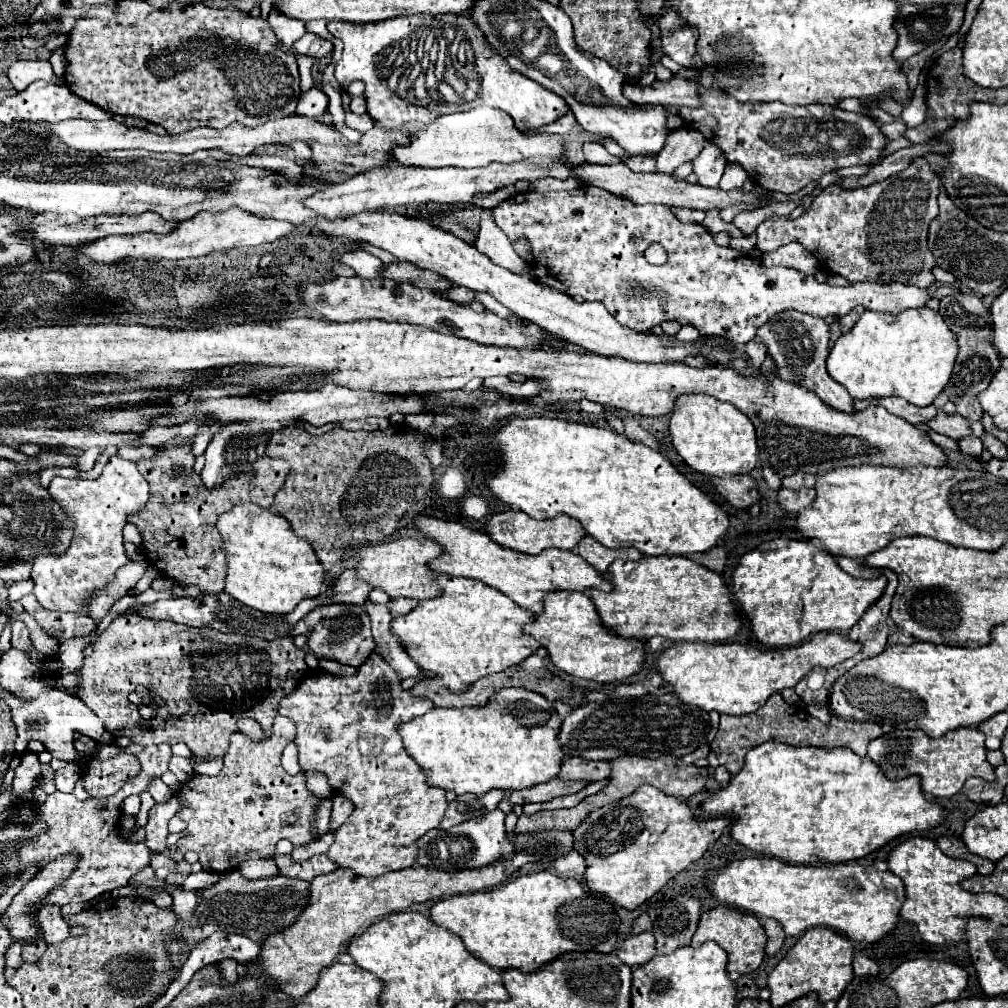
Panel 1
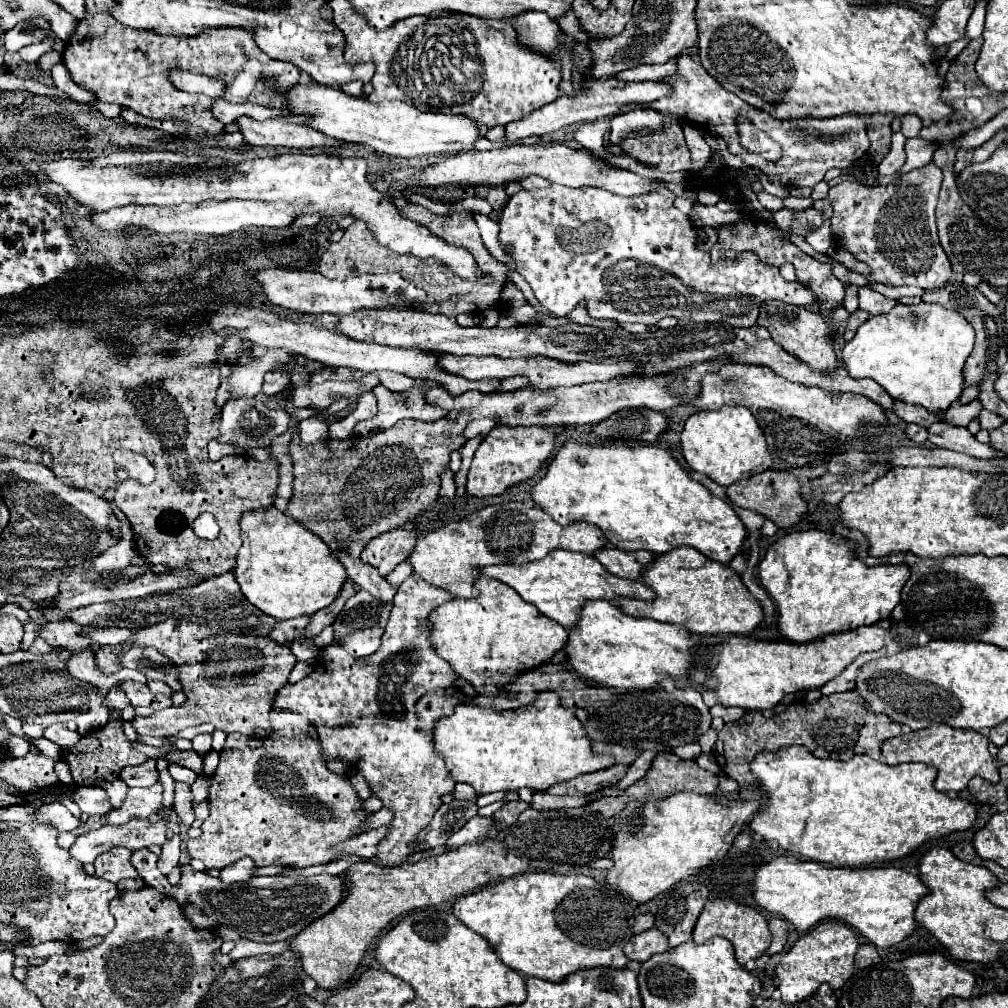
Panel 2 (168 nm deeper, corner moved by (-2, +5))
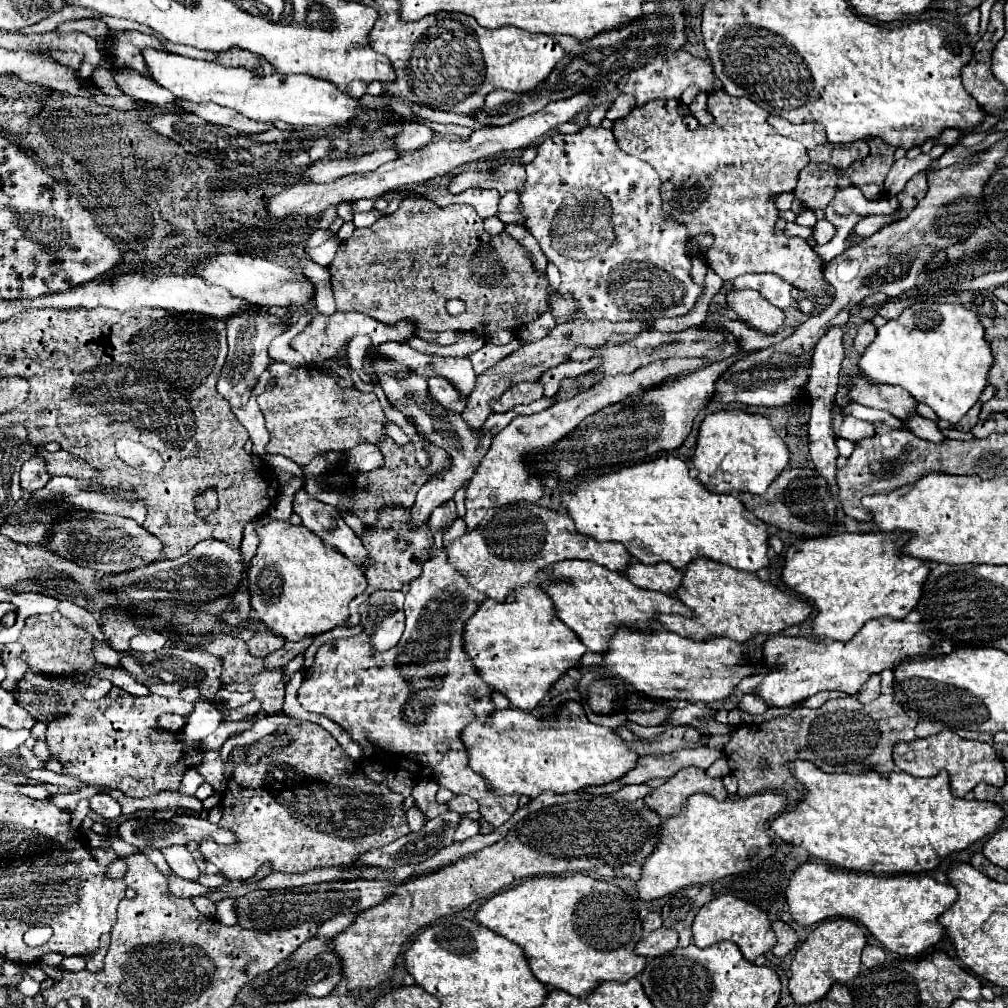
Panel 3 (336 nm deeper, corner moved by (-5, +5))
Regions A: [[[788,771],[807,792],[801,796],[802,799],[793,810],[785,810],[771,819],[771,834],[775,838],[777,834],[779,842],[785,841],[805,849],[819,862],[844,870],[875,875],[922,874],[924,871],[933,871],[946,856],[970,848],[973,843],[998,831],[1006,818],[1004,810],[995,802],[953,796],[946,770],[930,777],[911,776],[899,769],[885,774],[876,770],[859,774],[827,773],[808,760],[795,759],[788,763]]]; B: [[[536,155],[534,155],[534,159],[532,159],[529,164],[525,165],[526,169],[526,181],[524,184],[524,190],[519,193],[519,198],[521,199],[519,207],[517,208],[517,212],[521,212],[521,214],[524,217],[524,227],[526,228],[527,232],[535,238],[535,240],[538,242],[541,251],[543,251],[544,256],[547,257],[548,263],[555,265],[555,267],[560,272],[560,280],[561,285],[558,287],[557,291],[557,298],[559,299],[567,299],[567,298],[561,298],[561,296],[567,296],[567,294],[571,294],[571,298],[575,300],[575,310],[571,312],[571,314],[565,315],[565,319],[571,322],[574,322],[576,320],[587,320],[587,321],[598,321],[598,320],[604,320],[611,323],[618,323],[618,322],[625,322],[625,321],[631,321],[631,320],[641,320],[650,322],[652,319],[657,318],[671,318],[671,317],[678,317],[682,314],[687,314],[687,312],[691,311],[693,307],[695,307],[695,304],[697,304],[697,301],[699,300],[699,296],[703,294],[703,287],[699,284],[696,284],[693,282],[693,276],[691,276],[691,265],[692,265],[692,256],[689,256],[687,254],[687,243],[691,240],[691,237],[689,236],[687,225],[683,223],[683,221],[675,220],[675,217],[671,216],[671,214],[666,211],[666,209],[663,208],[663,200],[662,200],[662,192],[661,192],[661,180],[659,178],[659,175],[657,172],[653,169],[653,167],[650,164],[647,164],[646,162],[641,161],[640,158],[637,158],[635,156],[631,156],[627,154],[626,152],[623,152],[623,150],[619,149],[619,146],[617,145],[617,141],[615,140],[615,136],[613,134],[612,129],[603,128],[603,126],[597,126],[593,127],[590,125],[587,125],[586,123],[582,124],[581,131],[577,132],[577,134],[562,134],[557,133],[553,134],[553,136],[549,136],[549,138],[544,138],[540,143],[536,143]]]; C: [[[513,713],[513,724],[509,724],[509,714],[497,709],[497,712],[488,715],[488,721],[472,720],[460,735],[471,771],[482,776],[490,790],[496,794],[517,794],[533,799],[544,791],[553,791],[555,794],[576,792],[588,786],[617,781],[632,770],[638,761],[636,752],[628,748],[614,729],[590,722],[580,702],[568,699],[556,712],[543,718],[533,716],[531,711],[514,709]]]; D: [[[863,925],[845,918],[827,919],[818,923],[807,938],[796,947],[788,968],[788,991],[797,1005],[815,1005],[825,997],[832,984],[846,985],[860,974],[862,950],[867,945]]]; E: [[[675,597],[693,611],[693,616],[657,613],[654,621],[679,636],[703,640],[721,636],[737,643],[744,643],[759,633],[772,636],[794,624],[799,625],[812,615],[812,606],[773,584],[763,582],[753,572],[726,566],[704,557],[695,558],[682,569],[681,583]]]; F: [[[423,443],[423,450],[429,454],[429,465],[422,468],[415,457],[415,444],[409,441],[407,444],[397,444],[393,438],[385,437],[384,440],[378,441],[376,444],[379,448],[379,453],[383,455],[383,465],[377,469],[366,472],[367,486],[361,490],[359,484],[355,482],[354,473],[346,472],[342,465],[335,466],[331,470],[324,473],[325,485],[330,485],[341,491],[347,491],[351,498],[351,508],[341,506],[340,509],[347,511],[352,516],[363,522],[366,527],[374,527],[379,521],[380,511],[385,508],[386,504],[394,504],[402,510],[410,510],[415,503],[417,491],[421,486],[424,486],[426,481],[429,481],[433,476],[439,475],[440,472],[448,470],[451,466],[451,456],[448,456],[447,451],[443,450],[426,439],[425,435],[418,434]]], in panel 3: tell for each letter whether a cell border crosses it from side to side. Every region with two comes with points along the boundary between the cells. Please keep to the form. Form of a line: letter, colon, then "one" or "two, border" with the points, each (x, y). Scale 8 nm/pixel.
A: one
B: one
C: one
D: one
E: one
F: one

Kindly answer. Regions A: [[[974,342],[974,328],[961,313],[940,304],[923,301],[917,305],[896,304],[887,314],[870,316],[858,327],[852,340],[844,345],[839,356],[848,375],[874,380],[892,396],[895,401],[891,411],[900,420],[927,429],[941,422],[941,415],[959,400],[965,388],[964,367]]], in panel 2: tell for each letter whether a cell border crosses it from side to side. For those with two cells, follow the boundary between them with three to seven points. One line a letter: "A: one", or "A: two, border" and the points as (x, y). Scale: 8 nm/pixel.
A: two, border (895, 401), (901, 400), (914, 403), (925, 407), (929, 411), (941, 414)

